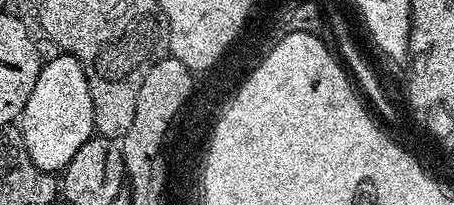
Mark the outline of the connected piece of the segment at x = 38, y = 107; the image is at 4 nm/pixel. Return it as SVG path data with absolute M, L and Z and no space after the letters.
M59 53L57 58L51 58L45 63L40 72L40 76L36 80L36 88L32 88L32 96L28 96L28 104L24 104L22 109L22 117L20 119L20 129L24 136L24 148L28 152L28 156L32 156L32 164L36 164L36 168L41 170L49 170L51 172L61 172L66 169L66 165L72 160L72 156L76 156L76 152L80 152L80 148L90 138L95 137L94 113L92 112L92 92L88 92L88 80L84 68L70 54Z

